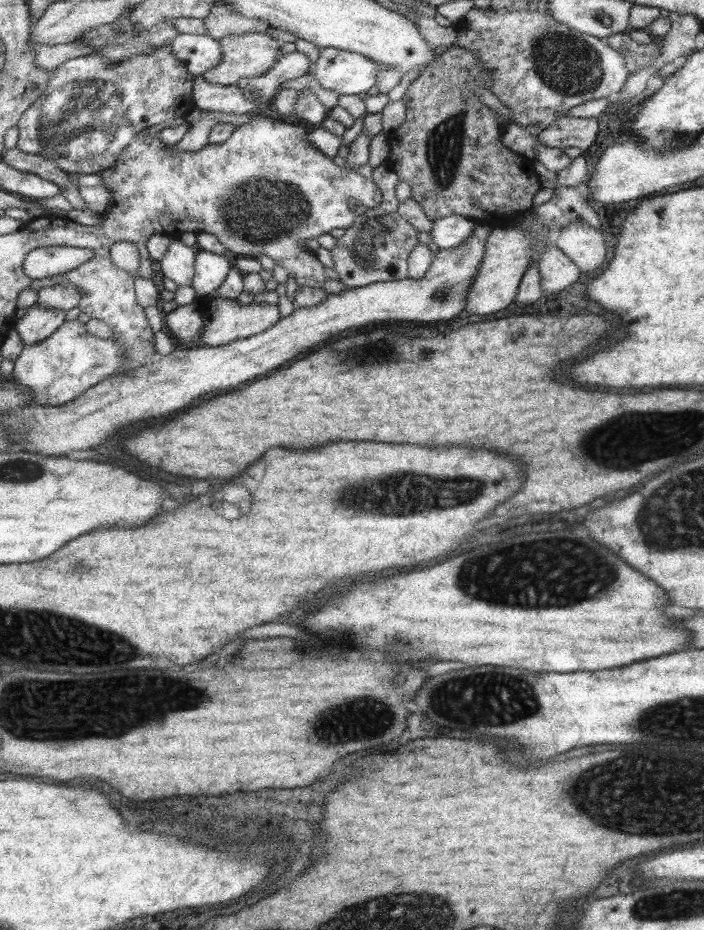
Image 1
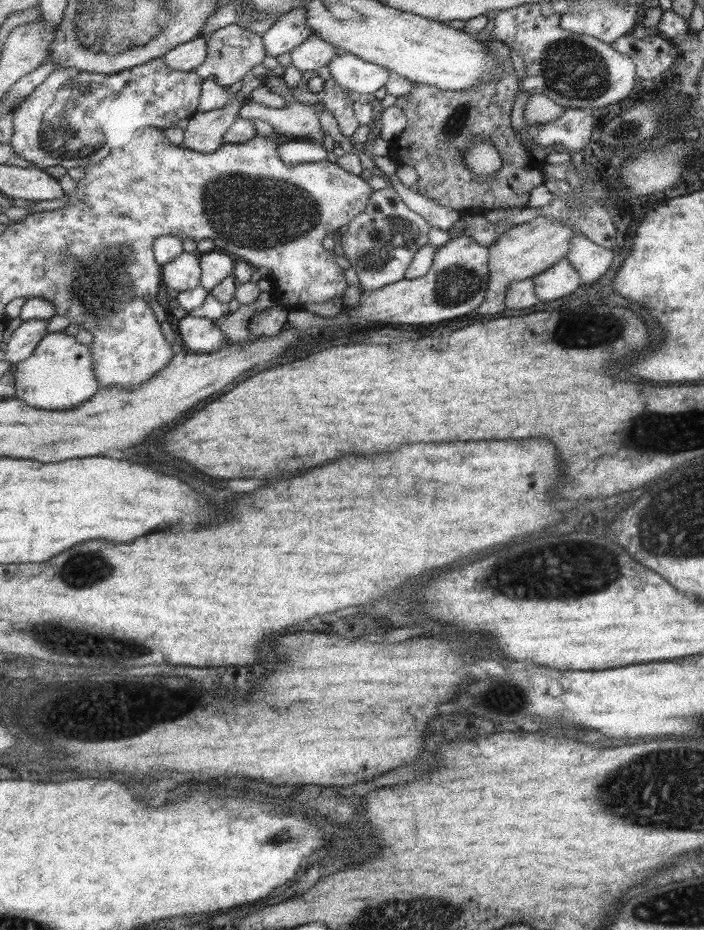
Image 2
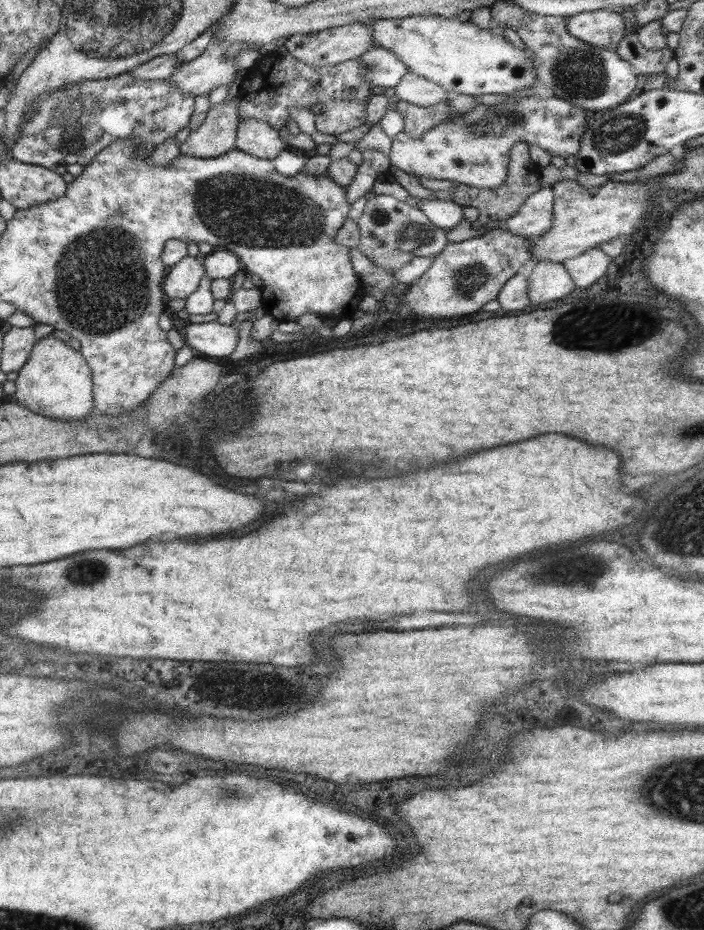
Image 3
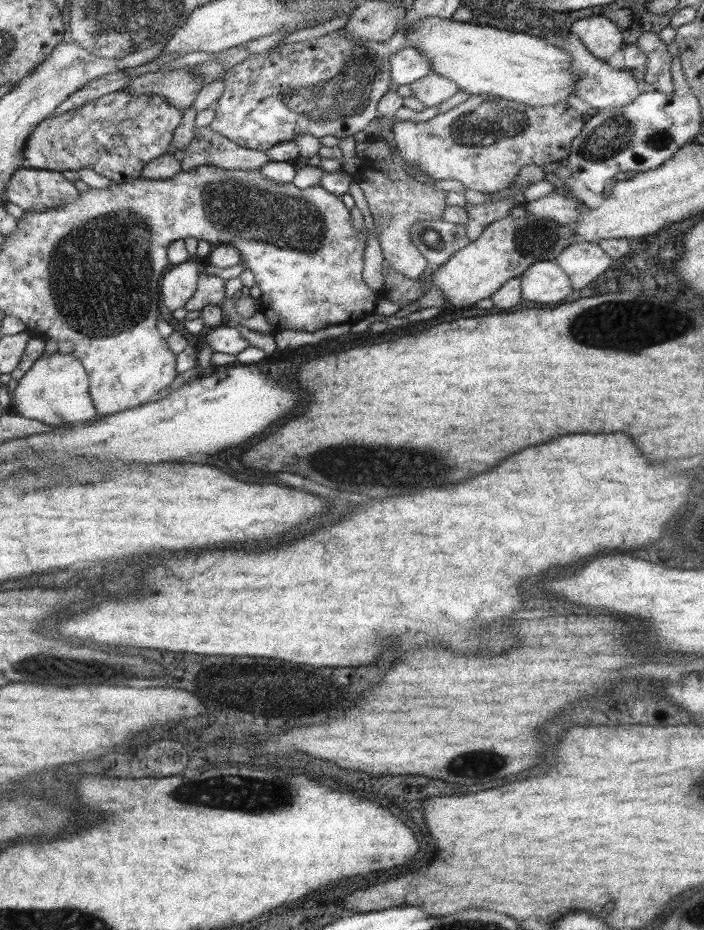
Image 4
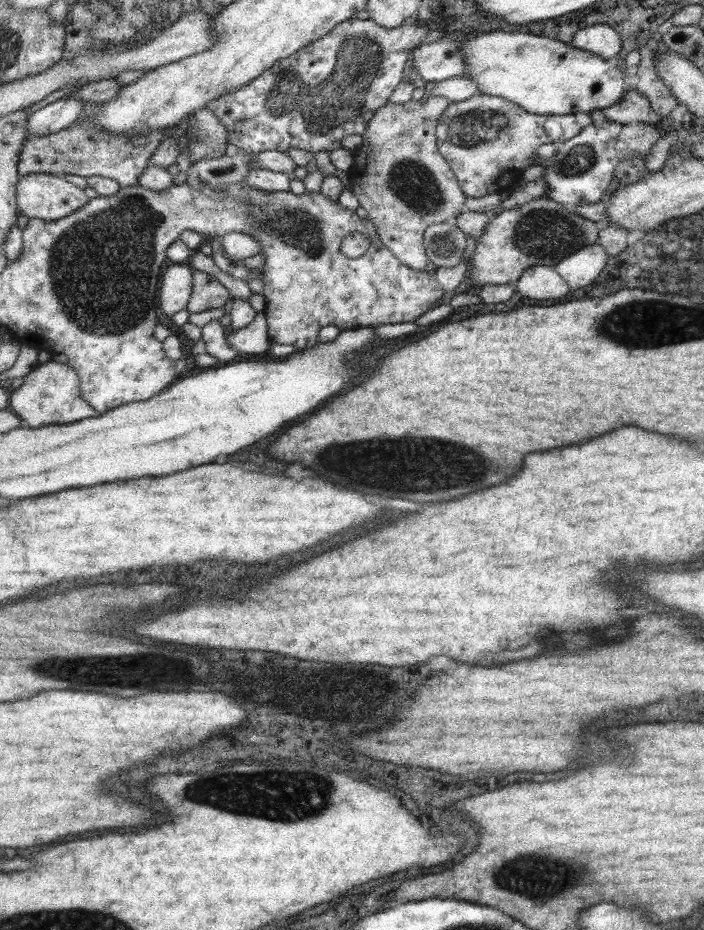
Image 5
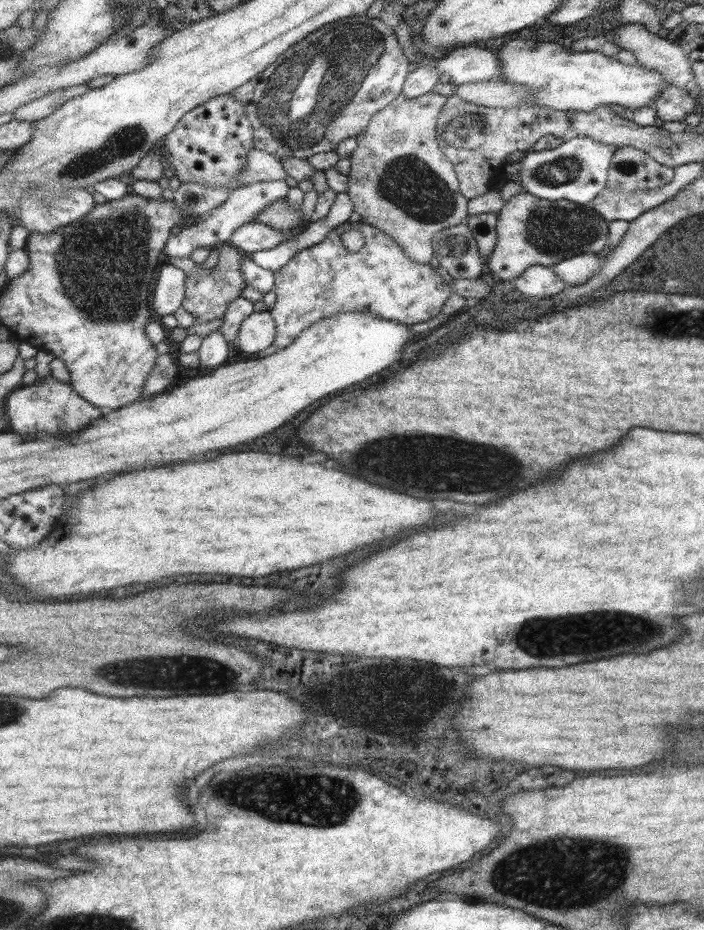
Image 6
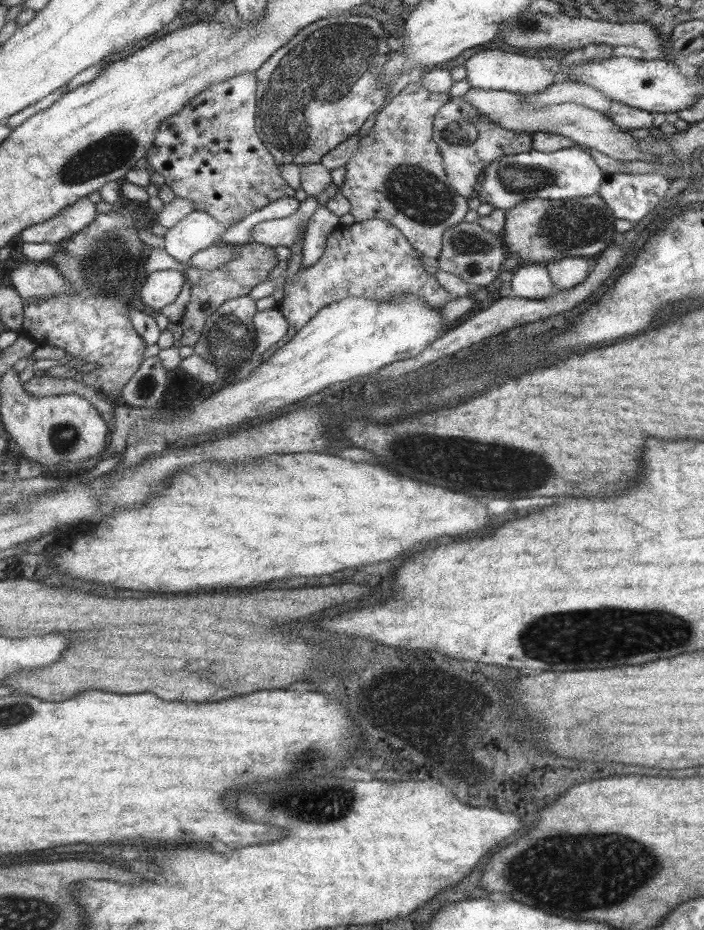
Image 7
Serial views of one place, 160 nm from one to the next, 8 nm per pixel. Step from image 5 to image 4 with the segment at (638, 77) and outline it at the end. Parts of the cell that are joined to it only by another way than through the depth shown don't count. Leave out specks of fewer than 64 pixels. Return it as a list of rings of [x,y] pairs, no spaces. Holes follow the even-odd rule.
[[[647,32],[637,38],[635,44],[646,54],[644,74],[645,87],[648,90],[673,93],[671,84],[671,55],[665,49],[666,44],[659,39],[658,34]]]

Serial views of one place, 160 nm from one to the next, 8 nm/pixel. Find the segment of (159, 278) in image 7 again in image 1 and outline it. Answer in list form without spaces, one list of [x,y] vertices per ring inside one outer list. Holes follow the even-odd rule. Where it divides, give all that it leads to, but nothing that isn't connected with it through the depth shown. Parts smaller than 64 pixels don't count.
[[[177,235],[173,236],[168,246],[168,253],[159,261],[164,277],[177,286],[193,285],[196,276],[195,256],[199,248],[196,245],[183,244]]]

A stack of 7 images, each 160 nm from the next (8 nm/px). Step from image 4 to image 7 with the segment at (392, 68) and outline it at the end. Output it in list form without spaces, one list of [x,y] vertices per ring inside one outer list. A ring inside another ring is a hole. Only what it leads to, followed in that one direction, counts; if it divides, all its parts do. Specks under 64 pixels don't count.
[[[498,49],[482,50],[472,54],[463,62],[465,80],[470,88],[479,90],[505,90],[513,93],[536,93],[546,89],[553,81],[558,80],[554,68],[550,70],[550,62],[537,58],[526,58],[517,53],[509,53]]]

